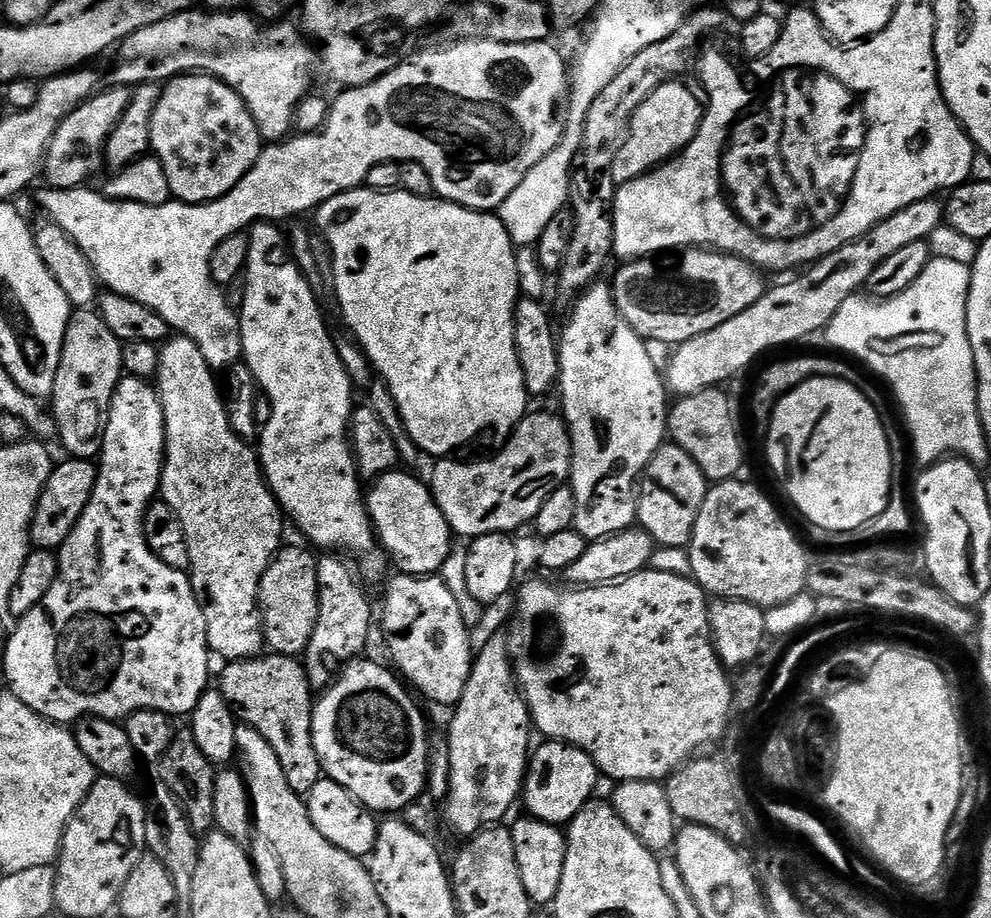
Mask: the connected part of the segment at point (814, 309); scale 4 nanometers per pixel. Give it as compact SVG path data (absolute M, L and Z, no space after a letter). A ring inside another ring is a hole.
M936 198L919 200L898 210L898 214L890 214L890 218L866 230L862 238L854 238L854 242L842 246L842 250L834 250L834 254L822 258L800 274L805 276L789 284L780 284L777 288L769 287L750 309L706 334L677 345L664 372L668 390L682 397L698 393L704 388L719 387L771 348L804 340L815 332L823 333L834 314L838 314L842 302L857 295L861 291L859 288L863 289L867 285L870 274L874 274L874 270L878 270L886 258L898 254L898 250L906 246L914 246L914 242L931 237L931 232L942 224L946 216L945 205L938 201Z

